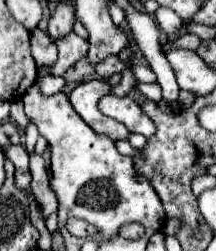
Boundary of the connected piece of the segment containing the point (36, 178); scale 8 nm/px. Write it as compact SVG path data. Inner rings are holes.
M33 154L31 156L31 194L35 198L35 202L41 208L43 218L47 218L51 212L57 210L57 196L49 186L49 176L47 176L47 168L41 156Z

